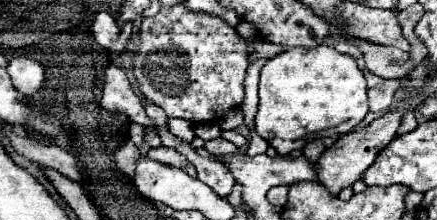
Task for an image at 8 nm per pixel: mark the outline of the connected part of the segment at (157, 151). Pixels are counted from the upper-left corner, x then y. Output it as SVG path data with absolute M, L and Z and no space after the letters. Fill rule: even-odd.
M158 146L158 148L152 148L148 152L148 158L156 160L156 162L162 162L162 164L170 164L170 166L176 166L176 168L182 168L186 170L186 164L188 160L174 148L166 148L166 146Z

